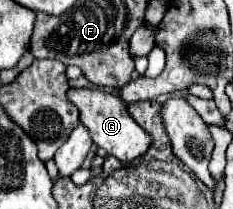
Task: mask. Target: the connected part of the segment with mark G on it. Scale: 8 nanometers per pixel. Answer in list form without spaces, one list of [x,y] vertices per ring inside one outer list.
[[[71,88],[67,96],[77,106],[79,120],[89,128],[95,146],[103,148],[121,162],[131,162],[135,158],[141,158],[149,150],[151,136],[133,120],[133,116],[127,112],[127,104],[119,100],[115,94],[91,88]]]

